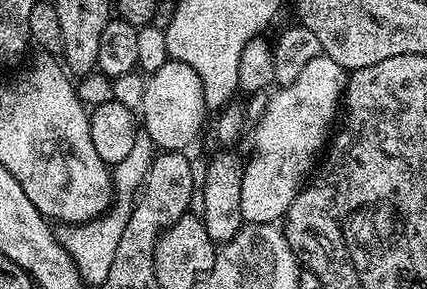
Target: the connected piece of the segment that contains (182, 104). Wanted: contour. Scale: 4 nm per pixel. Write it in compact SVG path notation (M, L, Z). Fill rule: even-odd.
M167 61L162 68L153 72L149 79L150 87L148 86L146 91L146 102L144 104L144 112L146 111L144 130L151 135L155 148L162 151L182 151L197 137L198 130L201 129L202 122L205 121L206 114L208 114L200 81L196 77L196 73L189 67L184 67L182 64L173 61Z

